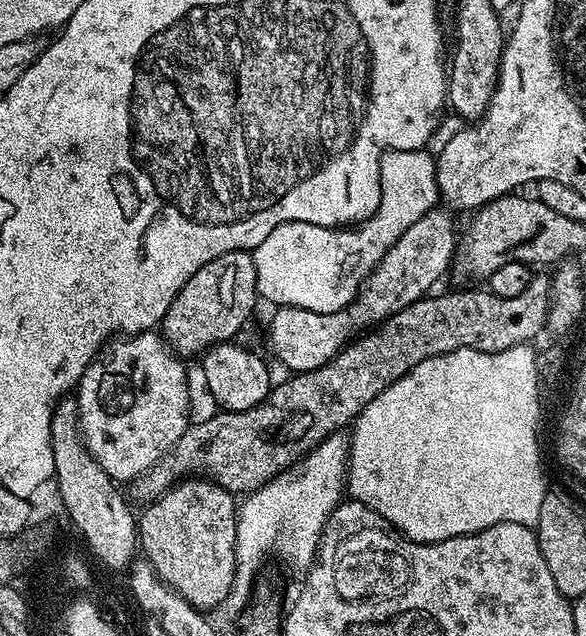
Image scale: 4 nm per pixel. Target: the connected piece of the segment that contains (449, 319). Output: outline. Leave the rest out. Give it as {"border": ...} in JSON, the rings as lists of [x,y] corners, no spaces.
{"border":[[[532,275],[531,281],[525,286],[525,290],[521,290],[521,294],[517,294],[517,298],[494,296],[490,290],[459,291],[463,292],[447,292],[444,296],[428,294],[422,300],[413,302],[405,310],[382,321],[377,330],[368,331],[354,342],[348,343],[343,351],[334,356],[325,366],[312,372],[292,375],[287,378],[291,380],[283,380],[280,384],[278,381],[272,387],[270,394],[255,408],[236,412],[219,410],[216,411],[216,416],[211,416],[200,424],[188,423],[185,434],[177,438],[175,445],[148,472],[143,472],[136,480],[130,481],[129,488],[132,496],[130,499],[143,500],[142,502],[160,500],[180,480],[198,476],[220,484],[225,491],[232,494],[253,493],[258,488],[264,488],[274,476],[302,460],[325,437],[346,429],[346,424],[350,420],[352,423],[363,411],[365,405],[373,402],[373,398],[377,398],[381,390],[400,380],[406,372],[411,372],[413,366],[434,356],[449,354],[462,348],[477,351],[485,348],[488,352],[509,350],[518,344],[534,341],[534,336],[539,331],[541,333],[544,331],[547,323],[547,301],[551,299],[551,286],[546,275]]]}

